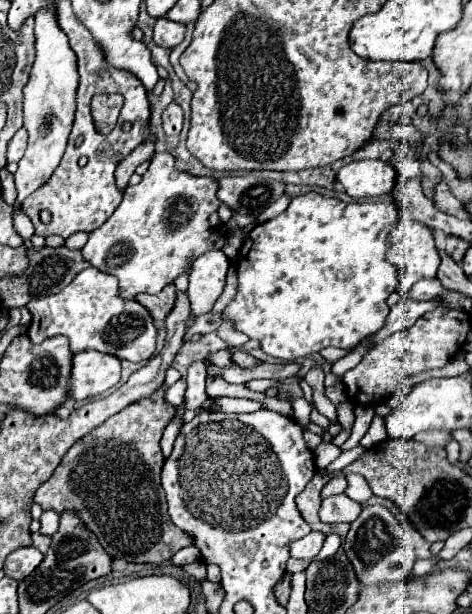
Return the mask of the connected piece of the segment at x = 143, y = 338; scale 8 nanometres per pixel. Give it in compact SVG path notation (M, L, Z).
M85 268L61 292L31 300L27 308L33 316L27 328L31 344L41 344L51 336L63 334L69 338L69 350L73 354L97 350L117 356L119 360L147 362L155 352L157 328L149 312L135 300L117 300L117 280L97 272L95 268Z

